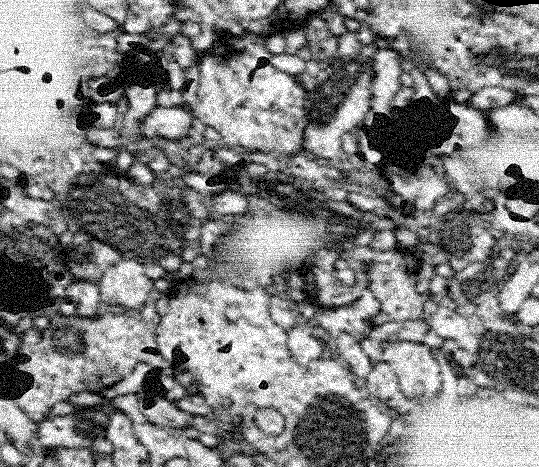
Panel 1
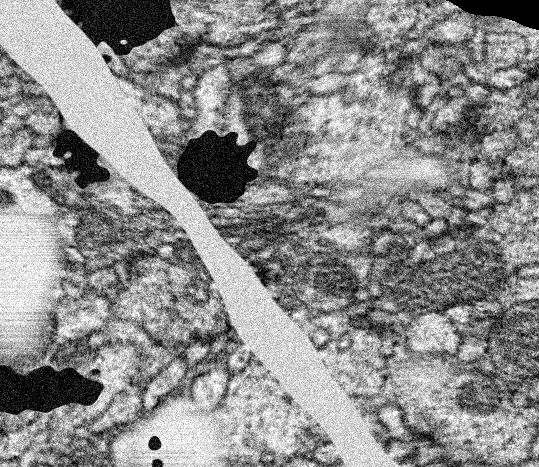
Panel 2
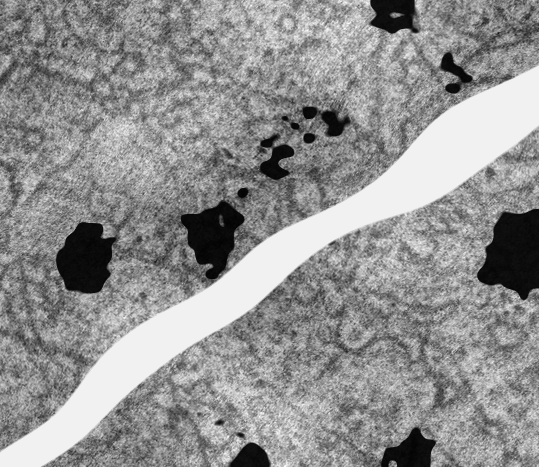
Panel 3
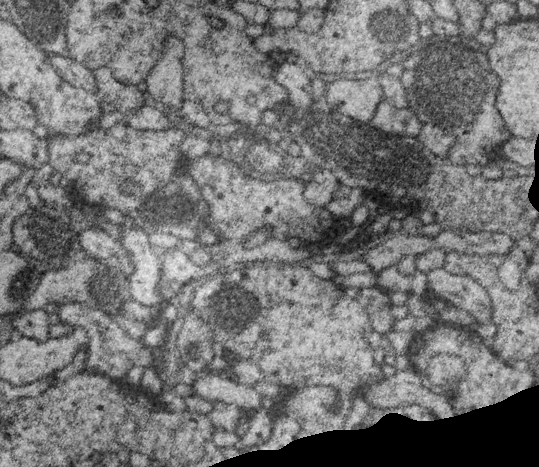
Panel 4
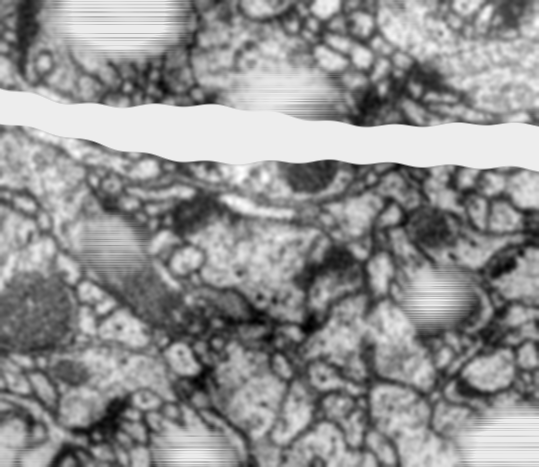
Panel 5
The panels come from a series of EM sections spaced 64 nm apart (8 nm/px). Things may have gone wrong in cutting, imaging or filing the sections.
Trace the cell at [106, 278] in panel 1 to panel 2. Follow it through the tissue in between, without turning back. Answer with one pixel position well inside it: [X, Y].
[433, 332]

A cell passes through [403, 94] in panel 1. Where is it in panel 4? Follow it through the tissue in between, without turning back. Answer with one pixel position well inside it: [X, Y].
[155, 335]

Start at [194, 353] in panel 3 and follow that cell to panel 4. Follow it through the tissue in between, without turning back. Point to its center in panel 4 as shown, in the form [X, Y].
[310, 22]

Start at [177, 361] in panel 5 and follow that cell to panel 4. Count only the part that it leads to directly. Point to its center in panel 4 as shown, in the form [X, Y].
[292, 76]

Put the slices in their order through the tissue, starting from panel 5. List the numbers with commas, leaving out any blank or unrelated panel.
5, 4, 3, 2, 1

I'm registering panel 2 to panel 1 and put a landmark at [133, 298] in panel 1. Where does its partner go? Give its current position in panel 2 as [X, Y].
[421, 347]

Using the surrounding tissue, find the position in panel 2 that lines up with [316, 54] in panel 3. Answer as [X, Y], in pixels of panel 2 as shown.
[287, 135]

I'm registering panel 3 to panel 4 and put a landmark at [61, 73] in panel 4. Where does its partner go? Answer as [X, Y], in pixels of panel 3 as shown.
[453, 365]

